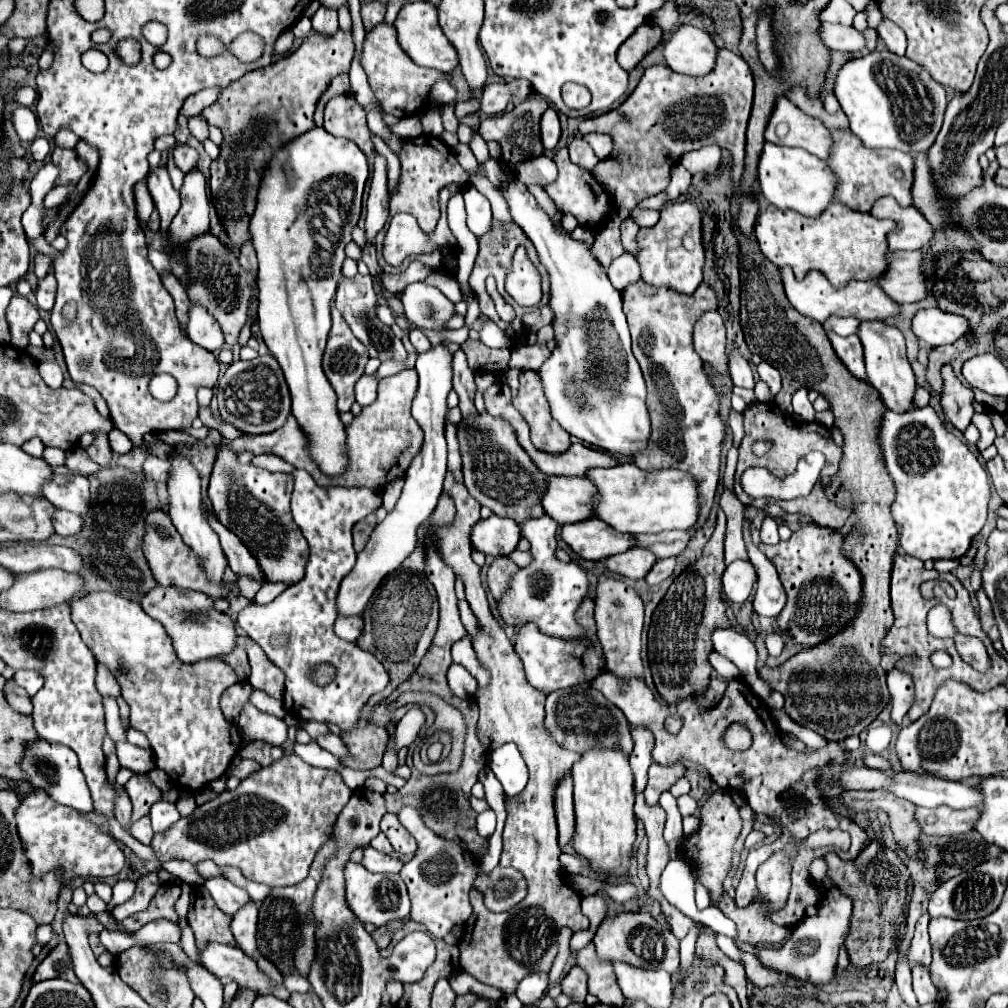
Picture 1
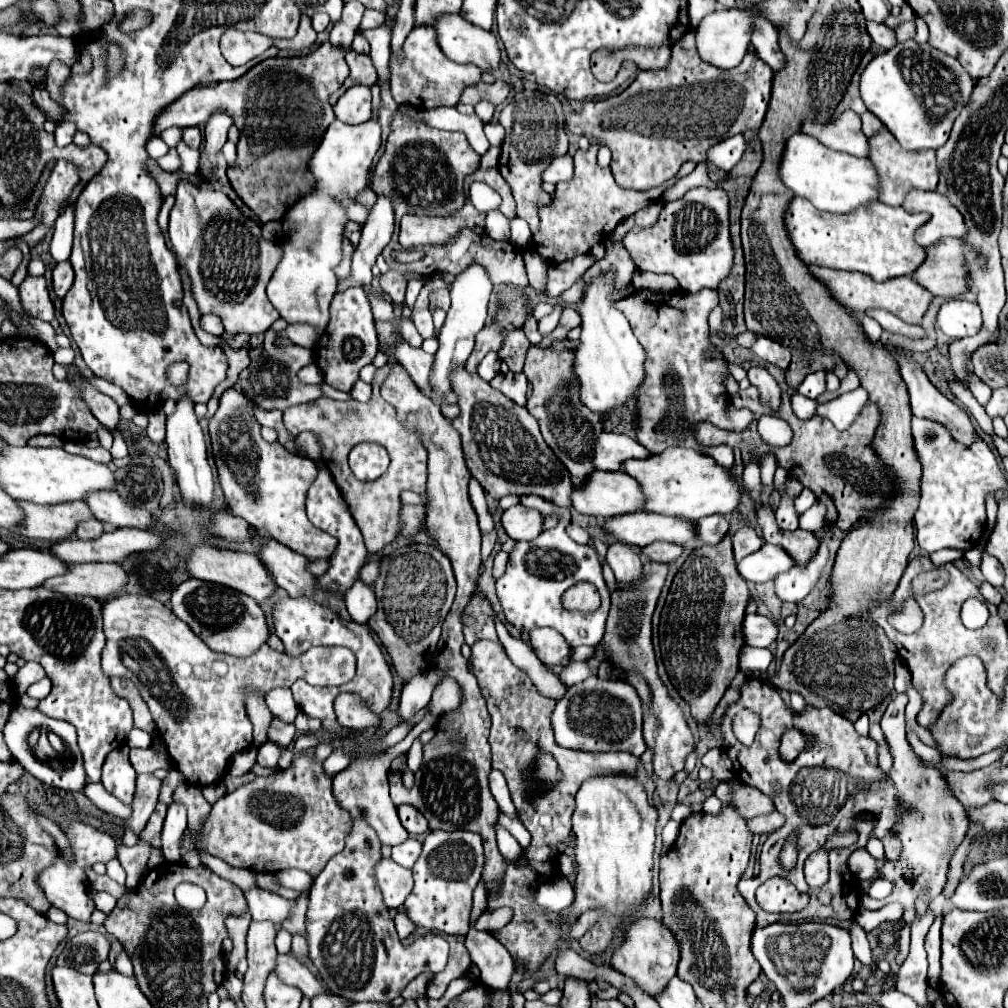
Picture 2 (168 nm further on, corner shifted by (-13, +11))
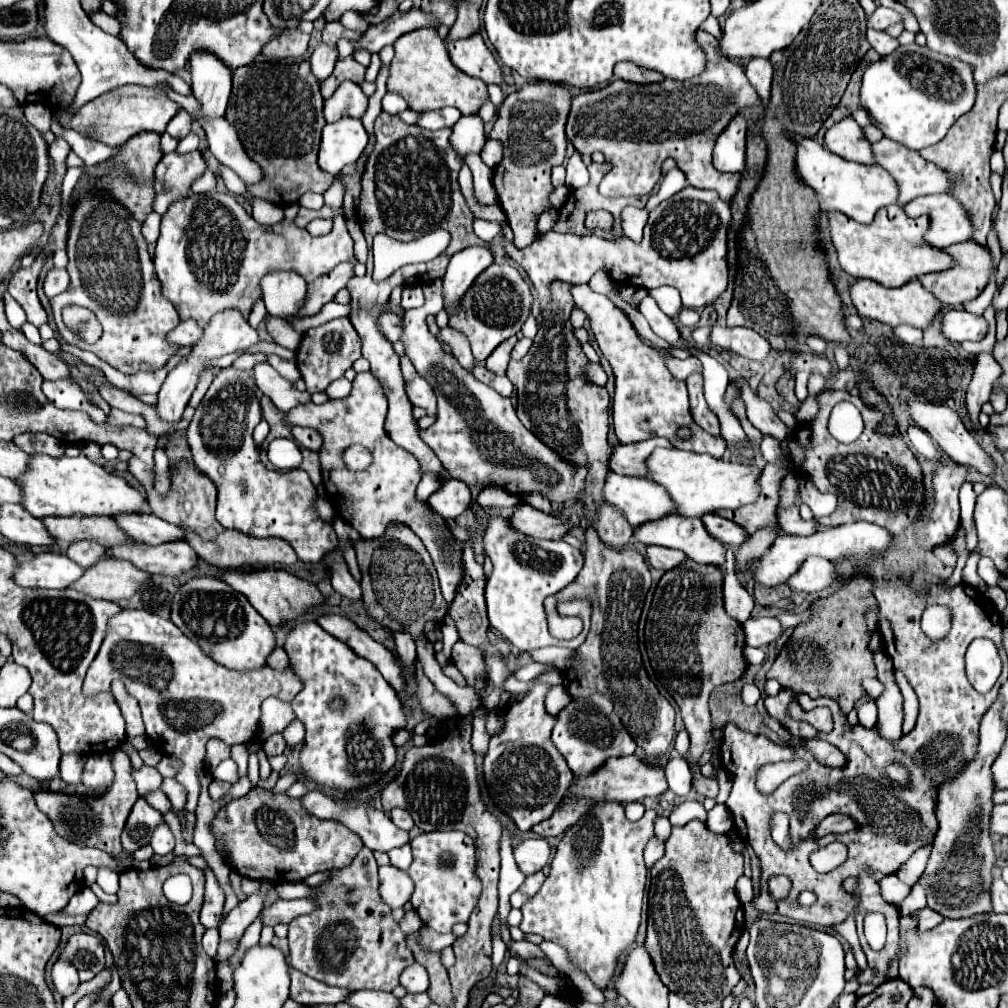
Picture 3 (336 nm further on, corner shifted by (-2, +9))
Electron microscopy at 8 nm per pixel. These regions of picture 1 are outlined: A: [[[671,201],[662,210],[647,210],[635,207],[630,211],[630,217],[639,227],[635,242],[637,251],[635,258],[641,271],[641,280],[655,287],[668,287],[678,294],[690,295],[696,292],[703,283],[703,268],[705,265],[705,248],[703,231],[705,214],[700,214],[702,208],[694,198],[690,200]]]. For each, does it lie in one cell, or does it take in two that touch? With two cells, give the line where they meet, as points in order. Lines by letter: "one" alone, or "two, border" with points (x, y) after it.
A: two, border (659, 211), (654, 225), (639, 227)

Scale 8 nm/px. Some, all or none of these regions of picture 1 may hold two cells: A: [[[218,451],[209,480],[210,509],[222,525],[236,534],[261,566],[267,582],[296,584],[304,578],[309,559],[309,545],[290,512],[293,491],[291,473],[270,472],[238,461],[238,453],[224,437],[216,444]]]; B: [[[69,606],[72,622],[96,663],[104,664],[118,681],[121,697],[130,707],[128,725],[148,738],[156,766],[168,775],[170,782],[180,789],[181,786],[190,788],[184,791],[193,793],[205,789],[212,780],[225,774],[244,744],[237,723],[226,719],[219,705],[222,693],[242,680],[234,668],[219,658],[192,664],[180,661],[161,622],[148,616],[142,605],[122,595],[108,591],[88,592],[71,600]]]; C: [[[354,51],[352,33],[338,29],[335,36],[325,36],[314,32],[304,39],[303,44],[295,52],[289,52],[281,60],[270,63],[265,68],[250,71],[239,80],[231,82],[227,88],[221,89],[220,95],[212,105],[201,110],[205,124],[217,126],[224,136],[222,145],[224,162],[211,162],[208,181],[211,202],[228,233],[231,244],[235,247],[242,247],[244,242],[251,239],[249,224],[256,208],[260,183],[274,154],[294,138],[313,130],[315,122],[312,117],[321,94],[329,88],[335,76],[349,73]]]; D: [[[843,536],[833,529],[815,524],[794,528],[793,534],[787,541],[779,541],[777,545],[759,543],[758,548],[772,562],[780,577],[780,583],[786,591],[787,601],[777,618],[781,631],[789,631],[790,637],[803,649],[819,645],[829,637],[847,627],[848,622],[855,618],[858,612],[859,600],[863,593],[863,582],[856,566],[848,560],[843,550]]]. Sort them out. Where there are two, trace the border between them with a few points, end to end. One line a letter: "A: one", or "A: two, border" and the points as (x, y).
A: one
B: one
C: one
D: one

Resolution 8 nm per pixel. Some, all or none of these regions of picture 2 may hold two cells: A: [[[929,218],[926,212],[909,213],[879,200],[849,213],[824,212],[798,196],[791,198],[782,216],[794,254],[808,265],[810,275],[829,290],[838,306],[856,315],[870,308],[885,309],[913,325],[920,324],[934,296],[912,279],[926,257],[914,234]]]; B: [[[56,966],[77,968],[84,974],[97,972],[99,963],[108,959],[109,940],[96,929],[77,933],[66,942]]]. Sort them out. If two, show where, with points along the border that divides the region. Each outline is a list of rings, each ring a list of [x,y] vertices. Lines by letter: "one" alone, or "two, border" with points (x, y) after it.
A: two, border (808, 266), (819, 264), (858, 271), (878, 281), (901, 275), (911, 276)
B: one

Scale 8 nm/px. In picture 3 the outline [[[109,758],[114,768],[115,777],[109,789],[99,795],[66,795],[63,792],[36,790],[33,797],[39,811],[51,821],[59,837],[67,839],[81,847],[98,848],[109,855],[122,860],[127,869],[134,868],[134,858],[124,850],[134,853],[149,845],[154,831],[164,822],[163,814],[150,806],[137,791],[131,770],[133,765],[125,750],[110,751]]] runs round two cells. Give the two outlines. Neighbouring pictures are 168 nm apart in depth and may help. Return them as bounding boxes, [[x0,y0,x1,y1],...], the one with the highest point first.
[[33,748,141,869],[121,796,164,853]]

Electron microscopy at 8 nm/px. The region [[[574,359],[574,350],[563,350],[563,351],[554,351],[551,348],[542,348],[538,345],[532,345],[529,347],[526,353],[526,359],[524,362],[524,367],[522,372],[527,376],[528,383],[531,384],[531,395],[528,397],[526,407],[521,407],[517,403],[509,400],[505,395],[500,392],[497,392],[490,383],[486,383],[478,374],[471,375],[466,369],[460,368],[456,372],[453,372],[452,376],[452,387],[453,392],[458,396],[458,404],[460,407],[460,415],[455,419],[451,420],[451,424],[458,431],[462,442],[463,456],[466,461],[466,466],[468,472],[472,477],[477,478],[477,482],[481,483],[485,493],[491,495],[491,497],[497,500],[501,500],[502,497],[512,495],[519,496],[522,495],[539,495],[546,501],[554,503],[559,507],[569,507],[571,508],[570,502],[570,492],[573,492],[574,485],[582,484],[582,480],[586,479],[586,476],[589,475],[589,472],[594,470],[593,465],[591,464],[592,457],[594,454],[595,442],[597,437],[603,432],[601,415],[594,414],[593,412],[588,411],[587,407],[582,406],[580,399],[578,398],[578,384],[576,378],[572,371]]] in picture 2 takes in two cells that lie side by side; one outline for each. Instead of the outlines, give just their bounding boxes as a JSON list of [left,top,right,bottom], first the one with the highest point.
[[522,345,603,485],[451,368,574,508]]

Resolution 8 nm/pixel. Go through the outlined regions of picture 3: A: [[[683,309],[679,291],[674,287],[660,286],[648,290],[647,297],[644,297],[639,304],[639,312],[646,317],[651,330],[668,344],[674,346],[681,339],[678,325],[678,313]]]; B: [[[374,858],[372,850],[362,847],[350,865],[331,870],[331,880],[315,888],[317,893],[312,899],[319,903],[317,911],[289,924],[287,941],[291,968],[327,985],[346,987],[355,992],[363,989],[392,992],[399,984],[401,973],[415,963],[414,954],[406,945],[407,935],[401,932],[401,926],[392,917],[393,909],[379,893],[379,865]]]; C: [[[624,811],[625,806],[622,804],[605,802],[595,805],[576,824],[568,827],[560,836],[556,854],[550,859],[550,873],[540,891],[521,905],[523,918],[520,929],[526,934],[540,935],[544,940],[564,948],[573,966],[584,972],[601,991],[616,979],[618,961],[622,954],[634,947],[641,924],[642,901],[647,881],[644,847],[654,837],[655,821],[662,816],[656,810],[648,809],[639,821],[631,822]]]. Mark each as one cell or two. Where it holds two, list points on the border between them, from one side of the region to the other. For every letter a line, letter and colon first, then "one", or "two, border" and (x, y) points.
A: two, border (648, 295), (662, 311), (676, 321)
B: one
C: one

